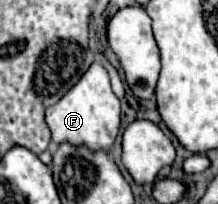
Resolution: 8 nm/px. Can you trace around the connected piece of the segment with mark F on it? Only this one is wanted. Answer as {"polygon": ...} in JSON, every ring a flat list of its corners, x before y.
{"polygon":[[93,62,91,68,81,76,81,80,57,104,47,108,47,124,57,144,85,144,91,150,109,150,109,146,119,134,119,116,119,98,113,94,109,74,99,62]]}

